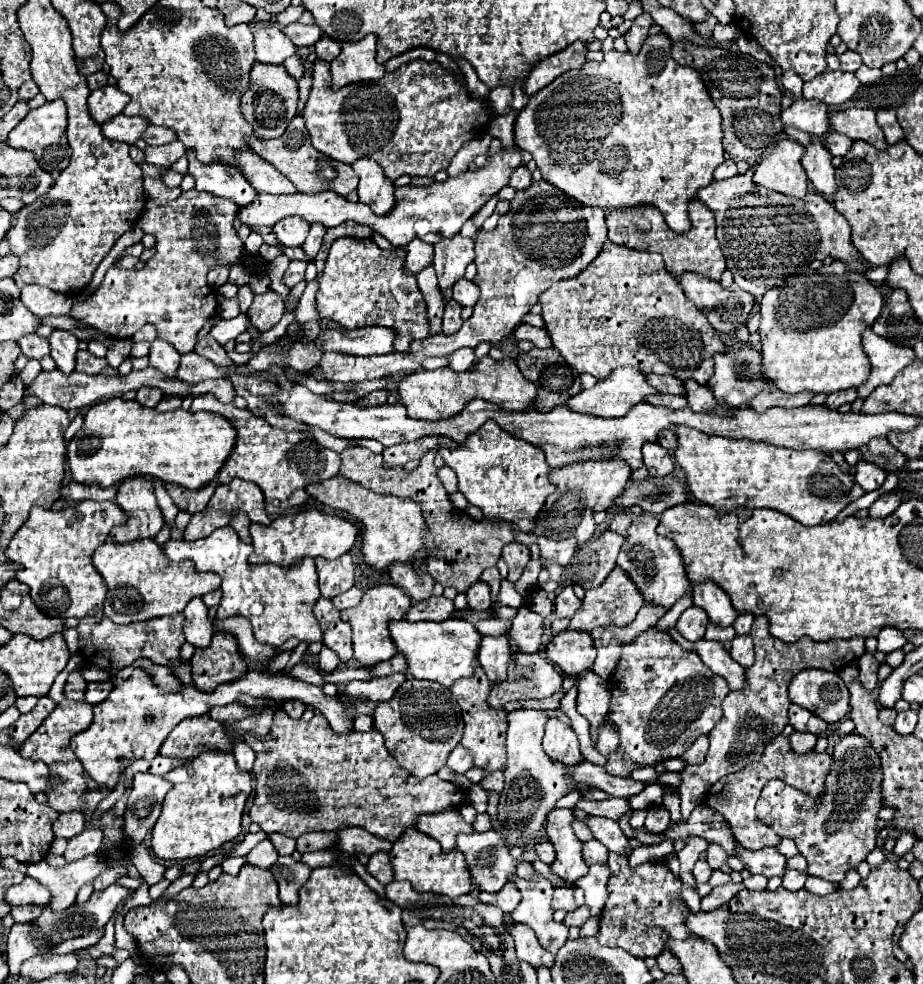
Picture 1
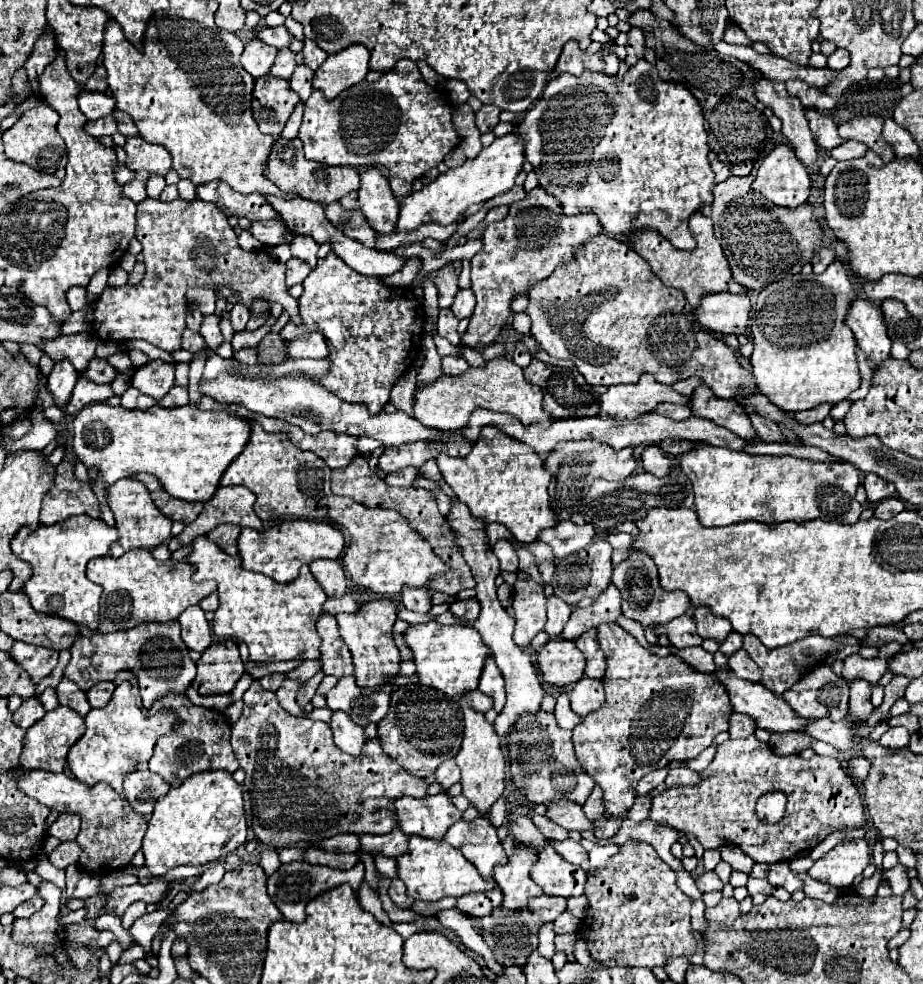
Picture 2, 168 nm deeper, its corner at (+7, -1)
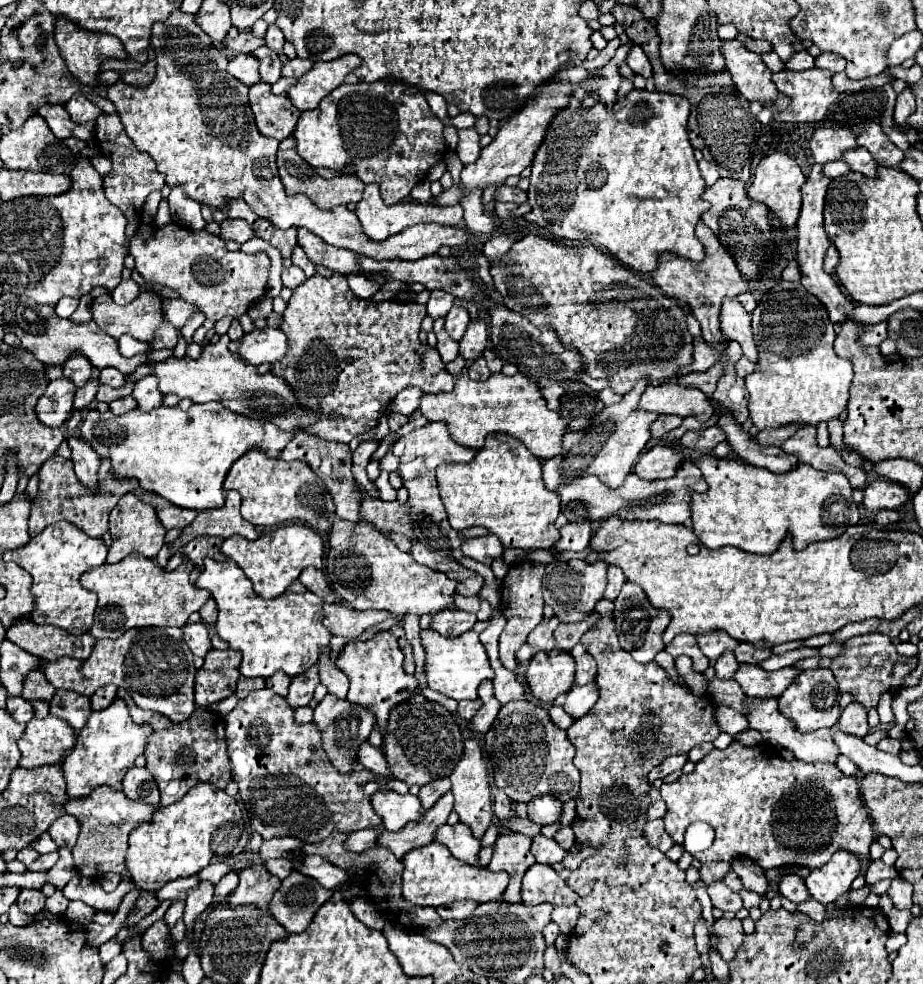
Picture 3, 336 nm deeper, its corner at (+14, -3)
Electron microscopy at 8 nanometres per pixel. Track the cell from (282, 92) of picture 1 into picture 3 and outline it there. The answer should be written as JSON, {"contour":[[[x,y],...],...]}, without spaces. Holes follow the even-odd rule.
{"contour":[[[260,81],[250,87],[250,107],[262,135],[282,141],[294,133],[300,111],[290,103],[288,95],[274,95],[268,83]]]}

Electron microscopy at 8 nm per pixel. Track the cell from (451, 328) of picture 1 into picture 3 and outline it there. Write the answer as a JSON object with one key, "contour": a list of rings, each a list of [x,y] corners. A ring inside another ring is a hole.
{"contour":[[[442,317],[434,321],[434,333],[438,337],[438,353],[440,353],[442,361],[450,363],[458,355],[458,341],[454,341],[454,339],[450,339],[450,335],[446,335]]]}

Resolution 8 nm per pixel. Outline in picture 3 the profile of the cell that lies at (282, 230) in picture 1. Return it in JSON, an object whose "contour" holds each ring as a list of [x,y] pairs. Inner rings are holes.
{"contour":[[[226,219],[220,227],[222,227],[220,237],[226,239],[226,241],[232,239],[232,241],[238,241],[238,243],[246,243],[248,239],[256,237],[254,229],[244,219]]]}

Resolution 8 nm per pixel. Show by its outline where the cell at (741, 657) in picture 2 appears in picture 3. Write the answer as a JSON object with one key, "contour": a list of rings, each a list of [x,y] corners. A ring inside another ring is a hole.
{"contour":[[[740,663],[738,671],[734,673],[734,679],[748,697],[764,699],[764,697],[780,697],[782,691],[786,691],[786,687],[796,679],[796,675],[800,675],[800,669],[794,665],[768,673],[758,665]]]}

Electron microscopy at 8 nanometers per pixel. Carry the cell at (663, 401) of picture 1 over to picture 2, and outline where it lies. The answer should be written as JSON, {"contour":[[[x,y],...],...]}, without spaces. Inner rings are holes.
{"contour":[[[657,405],[655,413],[671,417],[675,421],[685,421],[685,419],[689,419],[693,415],[691,407],[683,407],[683,405]]]}

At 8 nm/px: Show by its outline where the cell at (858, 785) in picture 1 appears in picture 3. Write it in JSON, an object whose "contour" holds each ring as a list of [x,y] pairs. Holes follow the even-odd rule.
{"contour":[[[836,851],[826,865],[810,871],[810,875],[806,877],[806,887],[816,901],[828,905],[838,895],[850,889],[858,873],[860,873],[858,857],[850,855],[850,851]]]}

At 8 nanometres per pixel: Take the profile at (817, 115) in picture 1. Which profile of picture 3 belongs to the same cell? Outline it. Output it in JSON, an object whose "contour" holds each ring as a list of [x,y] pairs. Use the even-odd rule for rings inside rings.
{"contour":[[[818,127],[812,133],[810,139],[810,151],[816,163],[826,163],[840,159],[844,149],[856,147],[856,135],[848,129],[830,129],[830,127]]]}

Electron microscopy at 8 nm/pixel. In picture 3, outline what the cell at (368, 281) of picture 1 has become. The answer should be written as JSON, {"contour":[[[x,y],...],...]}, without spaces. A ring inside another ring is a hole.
{"contour":[[[334,273],[332,277],[314,275],[306,279],[300,287],[294,289],[294,295],[288,301],[284,311],[284,321],[280,329],[290,339],[288,355],[272,365],[272,373],[280,375],[294,389],[298,401],[312,409],[322,409],[324,417],[308,427],[308,433],[314,433],[326,441],[350,443],[358,433],[370,431],[378,423],[382,407],[392,401],[406,387],[420,387],[424,393],[450,391],[454,387],[454,377],[446,371],[438,351],[434,349],[434,359],[420,359],[424,345],[418,339],[420,321],[426,317],[426,307],[420,303],[400,303],[400,301],[372,301],[358,299],[346,281],[346,275]],[[326,347],[326,351],[324,351]],[[326,359],[326,361],[324,361]],[[330,413],[336,413],[336,419],[328,419]]]}

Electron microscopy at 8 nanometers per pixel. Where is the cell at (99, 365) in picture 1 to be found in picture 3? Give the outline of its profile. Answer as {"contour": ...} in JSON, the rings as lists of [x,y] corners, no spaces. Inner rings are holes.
{"contour":[[[104,367],[100,371],[100,383],[110,385],[110,387],[122,387],[124,385],[124,375],[118,369],[112,367]]]}

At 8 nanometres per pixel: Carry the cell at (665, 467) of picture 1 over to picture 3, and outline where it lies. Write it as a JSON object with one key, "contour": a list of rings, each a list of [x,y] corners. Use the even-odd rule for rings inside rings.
{"contour":[[[656,445],[638,459],[634,473],[646,480],[666,479],[668,475],[674,475],[674,471],[680,467],[680,461],[682,455],[672,447]]]}

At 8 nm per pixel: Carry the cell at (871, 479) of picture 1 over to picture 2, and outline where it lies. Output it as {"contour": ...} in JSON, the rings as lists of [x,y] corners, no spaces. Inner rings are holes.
{"contour":[[[865,475],[865,491],[867,491],[867,501],[869,503],[879,503],[883,499],[889,499],[895,495],[895,485],[877,477],[877,475]]]}

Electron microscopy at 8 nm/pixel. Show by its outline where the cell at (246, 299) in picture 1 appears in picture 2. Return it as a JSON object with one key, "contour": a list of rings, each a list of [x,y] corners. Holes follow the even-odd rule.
{"contour":[[[237,303],[233,305],[229,315],[231,315],[231,325],[233,325],[235,331],[243,331],[247,321],[249,321],[249,317],[251,317],[249,309],[245,309],[245,305],[237,305]]]}

